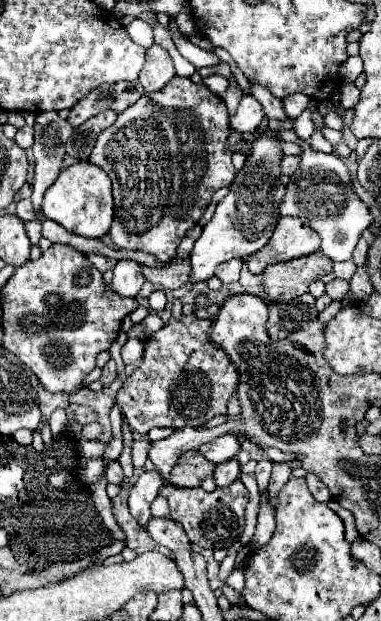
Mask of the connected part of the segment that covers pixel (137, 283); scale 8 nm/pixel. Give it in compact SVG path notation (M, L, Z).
M119 260L113 268L113 284L111 288L123 298L135 298L143 286L145 278L139 270L139 262L135 260Z

